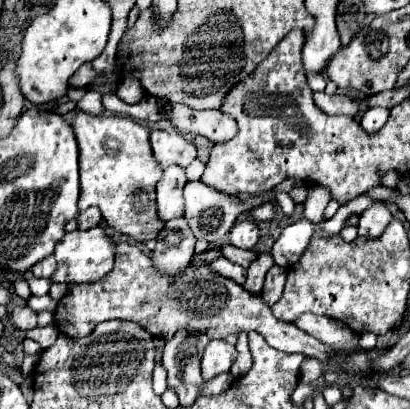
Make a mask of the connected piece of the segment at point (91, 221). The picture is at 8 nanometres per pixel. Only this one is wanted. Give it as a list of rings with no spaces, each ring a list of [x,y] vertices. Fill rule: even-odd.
[[[92,206],[92,208],[88,208],[88,210],[84,210],[84,212],[78,214],[78,228],[80,228],[80,230],[90,230],[90,228],[98,226],[100,220],[102,220],[100,210]]]

